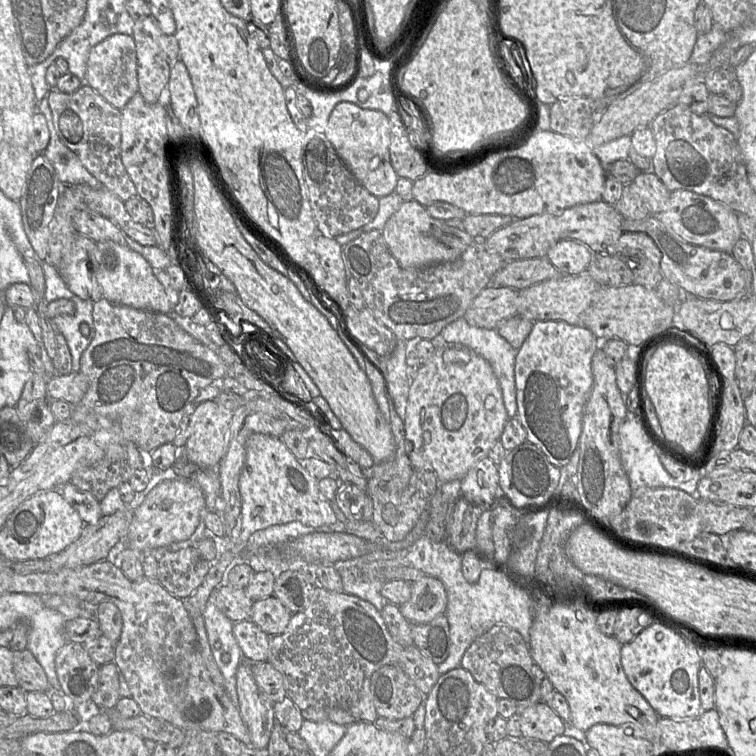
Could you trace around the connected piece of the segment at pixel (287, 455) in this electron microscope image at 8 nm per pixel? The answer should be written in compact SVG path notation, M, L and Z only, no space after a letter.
M253 433L246 440L245 452L245 463L239 478L241 514L228 536L233 546L210 561L209 571L201 585L183 601L186 610L192 607L203 613L212 591L222 583L226 568L236 555L245 551L247 540L252 533L273 525L297 521L311 527L338 522L330 502L319 492L318 480L302 466L301 461L295 458L280 438Z

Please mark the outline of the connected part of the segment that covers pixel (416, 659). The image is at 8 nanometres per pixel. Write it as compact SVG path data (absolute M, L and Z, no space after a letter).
M316 586L310 596L308 607L304 611L292 614L289 624L283 633L271 636L267 661L283 675L286 696L294 702L305 720L313 722L328 720L329 712L336 708L347 711L357 721L362 722L374 723L379 717L399 720L409 718L414 714L421 704L423 696L429 694L440 676L438 665L425 656L413 643L411 623L402 615L397 605L388 603L379 611L371 603L356 596L344 592L331 592Z

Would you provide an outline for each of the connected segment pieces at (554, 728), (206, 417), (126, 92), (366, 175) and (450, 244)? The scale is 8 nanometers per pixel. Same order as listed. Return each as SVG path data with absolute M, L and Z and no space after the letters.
M537 703L519 710L522 737L551 742L564 734L565 722L546 703Z
M216 401L197 405L190 417L189 437L184 447L187 459L200 469L216 469L228 451L231 422L232 412Z
M113 34L95 45L88 56L84 83L93 88L110 105L121 111L139 92L136 46L132 36Z
M340 102L333 109L324 134L356 179L374 196L381 198L395 192L398 174L390 159L391 129L388 115Z
M414 199L401 204L386 222L382 235L391 254L406 269L423 268L455 260L474 240L465 230L462 219L433 218L426 207Z

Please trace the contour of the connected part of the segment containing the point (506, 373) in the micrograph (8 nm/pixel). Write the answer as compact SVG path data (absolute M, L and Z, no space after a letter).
M460 318L447 325L440 334L431 340L436 348L448 348L453 345L461 345L472 349L477 354L486 359L490 364L499 385L502 390L502 398L504 406L509 418L517 416L517 401L515 387L515 358L517 350L514 349L503 337L501 337L496 329L486 329L469 324L464 318Z

